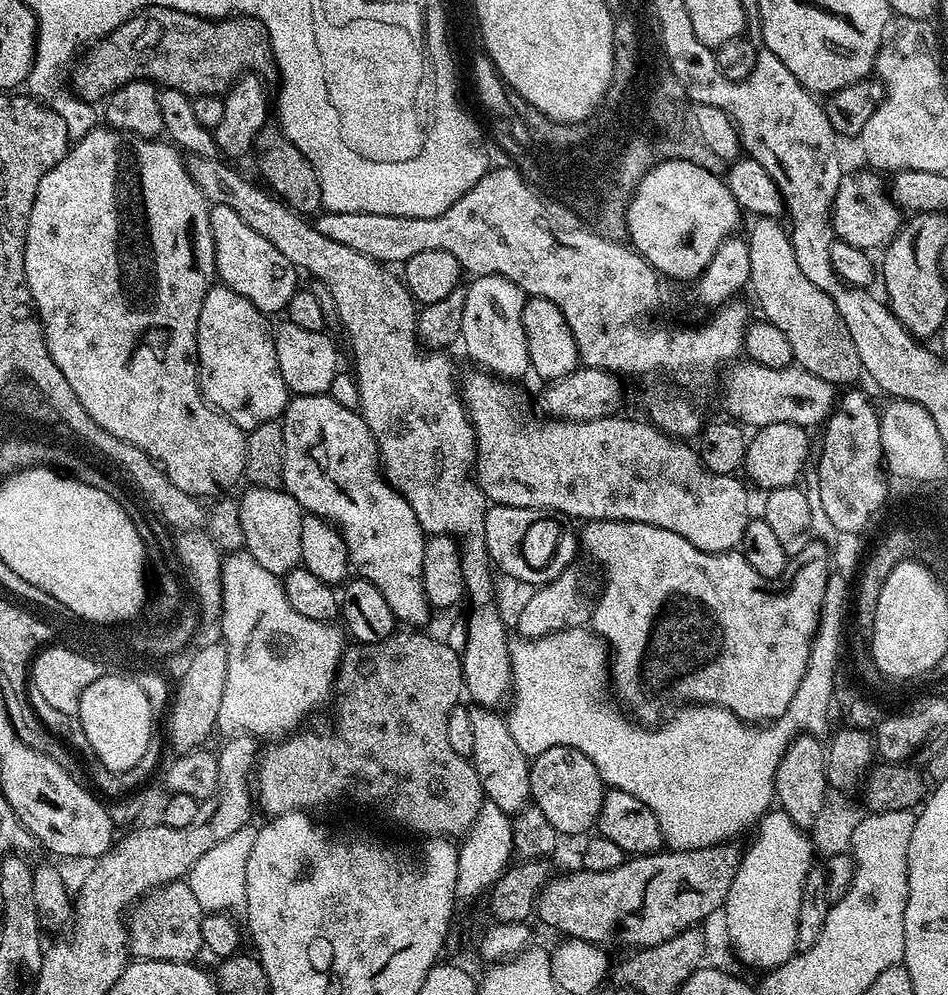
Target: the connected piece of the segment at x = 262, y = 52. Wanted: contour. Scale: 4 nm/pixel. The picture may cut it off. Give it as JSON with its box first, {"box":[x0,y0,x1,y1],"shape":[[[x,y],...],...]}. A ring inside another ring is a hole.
{"box":[70,6,273,102],"shape":[[[154,6],[135,12],[134,15],[121,22],[109,36],[103,36],[101,40],[95,41],[75,61],[71,69],[73,72],[72,80],[70,76],[70,84],[75,95],[89,102],[96,102],[99,96],[107,98],[116,89],[135,80],[151,80],[161,89],[173,88],[184,92],[189,98],[220,96],[227,93],[228,89],[245,73],[265,74],[264,72],[268,71],[271,73],[273,68],[272,39],[269,38],[262,22],[253,16],[233,14],[227,18],[206,20],[202,16],[195,16],[189,12]]]}

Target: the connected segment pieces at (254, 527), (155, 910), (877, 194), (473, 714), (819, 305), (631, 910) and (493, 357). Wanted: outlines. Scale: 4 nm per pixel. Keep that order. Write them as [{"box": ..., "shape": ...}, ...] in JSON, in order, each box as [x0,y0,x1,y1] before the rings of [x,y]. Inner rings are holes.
[{"box":[238,486,306,578],"shape":[[[248,486],[238,496],[238,503],[244,548],[252,555],[254,562],[281,578],[297,568],[302,554],[302,522],[306,513],[295,498],[280,488]]]},{"box":[131,882,205,961],"shape":[[[187,882],[166,884],[163,888],[157,888],[139,901],[138,907],[131,913],[131,955],[141,960],[195,961],[195,956],[204,948],[202,918],[205,915],[204,909],[198,906],[198,898],[194,898],[194,890],[190,890]]]},{"box":[832,172,902,250],"shape":[[[856,172],[846,174],[840,179],[838,194],[832,203],[832,230],[839,239],[850,246],[865,250],[883,250],[891,244],[902,227],[901,209],[886,191],[886,184],[879,180],[877,173]]]},{"box":[468,706,530,814],"shape":[[[472,706],[468,708],[470,727],[474,730],[474,750],[471,762],[476,767],[480,785],[484,791],[487,803],[498,806],[498,810],[509,814],[523,811],[529,803],[530,790],[530,760],[520,749],[516,736],[511,732],[509,721],[503,715],[491,708]]]},{"box":[746,217,863,386],"shape":[[[757,217],[752,223],[746,236],[750,254],[749,287],[756,296],[761,315],[786,336],[792,359],[799,367],[834,386],[854,381],[861,376],[863,368],[850,330],[833,300],[799,269],[789,231],[775,217]]]},{"box":[534,842,741,950],"shape":[[[725,842],[709,848],[636,854],[614,870],[575,870],[557,880],[549,879],[534,912],[546,927],[556,927],[564,938],[601,946],[625,944],[628,950],[652,948],[687,928],[703,925],[707,916],[724,908],[741,855],[741,846]]]},{"box":[460,276,529,382],"shape":[[[477,276],[467,285],[466,307],[462,313],[462,330],[460,340],[468,351],[468,356],[473,360],[477,369],[483,370],[505,382],[519,381],[519,376],[529,375],[528,339],[526,330],[522,330],[522,310],[526,293],[510,278],[501,276]]]}]

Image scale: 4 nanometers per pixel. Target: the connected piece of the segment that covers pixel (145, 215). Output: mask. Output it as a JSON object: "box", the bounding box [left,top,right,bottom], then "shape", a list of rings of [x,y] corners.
{"box":[24,126,250,498],"shape":[[[97,126],[97,127],[95,127],[95,128],[92,128],[92,129],[91,129],[91,130],[90,130],[90,134],[86,134],[86,135],[85,135],[85,136],[83,136],[83,137],[82,137],[82,138],[81,138],[81,140],[77,140],[77,141],[75,141],[75,143],[73,143],[73,144],[72,144],[72,145],[71,145],[71,147],[69,147],[69,150],[68,150],[68,153],[66,153],[66,155],[64,155],[64,157],[63,157],[63,158],[62,158],[62,162],[58,162],[58,166],[54,166],[54,170],[50,170],[50,171],[49,171],[49,172],[48,172],[48,173],[47,173],[47,174],[46,174],[46,178],[42,178],[42,182],[38,182],[38,194],[34,194],[34,206],[33,206],[33,207],[32,207],[32,209],[31,209],[31,210],[30,210],[30,218],[29,218],[29,219],[28,219],[28,229],[27,229],[27,230],[26,230],[26,246],[25,246],[25,247],[24,247],[24,269],[25,269],[25,270],[26,270],[26,282],[27,282],[27,283],[28,283],[28,289],[29,289],[29,290],[30,290],[30,294],[31,294],[31,295],[32,295],[32,303],[33,303],[33,304],[35,304],[35,306],[36,306],[36,314],[37,314],[37,316],[39,316],[39,317],[40,317],[40,324],[41,324],[41,326],[43,326],[43,327],[44,327],[44,345],[45,345],[45,346],[46,346],[46,347],[47,347],[47,348],[48,348],[48,356],[49,356],[49,358],[50,358],[50,359],[52,359],[52,361],[53,361],[53,362],[54,362],[54,366],[56,366],[56,367],[57,367],[57,370],[58,370],[58,372],[59,372],[59,375],[58,375],[58,376],[59,376],[59,379],[60,379],[60,380],[62,380],[62,379],[64,379],[64,380],[65,380],[65,382],[66,382],[66,383],[68,383],[68,386],[66,386],[66,388],[67,388],[67,391],[68,391],[68,392],[73,392],[73,393],[74,393],[74,394],[78,394],[78,402],[79,402],[79,403],[80,403],[80,407],[81,407],[81,409],[82,409],[82,411],[83,411],[83,412],[85,412],[85,413],[86,413],[86,414],[90,414],[90,418],[94,418],[94,422],[98,422],[98,426],[102,426],[102,430],[106,430],[106,431],[107,431],[107,432],[109,432],[109,434],[110,434],[110,435],[112,435],[112,436],[113,436],[113,437],[114,437],[114,438],[118,438],[118,439],[119,439],[119,440],[125,440],[125,442],[126,442],[126,443],[128,443],[128,444],[133,444],[133,446],[135,446],[135,448],[140,448],[140,449],[142,449],[142,450],[143,450],[143,451],[144,451],[144,452],[145,452],[145,453],[146,453],[146,455],[147,455],[147,456],[151,456],[151,457],[152,457],[152,459],[153,459],[153,460],[155,460],[155,461],[156,461],[156,463],[157,463],[157,464],[159,464],[159,465],[160,465],[160,467],[161,467],[161,468],[163,468],[163,470],[164,470],[164,472],[165,472],[165,473],[166,473],[166,475],[167,475],[167,476],[168,476],[168,481],[169,481],[169,482],[170,482],[170,483],[171,483],[171,484],[173,484],[173,485],[174,485],[174,486],[178,486],[178,490],[182,490],[182,491],[183,491],[183,492],[189,492],[189,493],[190,493],[190,495],[192,495],[192,496],[194,496],[194,497],[197,497],[197,498],[205,498],[205,497],[204,497],[204,496],[216,496],[216,495],[217,495],[217,496],[216,496],[216,497],[219,497],[219,496],[220,496],[220,495],[221,495],[221,494],[224,494],[224,493],[220,493],[220,494],[219,494],[219,492],[224,492],[224,491],[226,491],[226,490],[227,490],[227,488],[232,488],[232,487],[234,487],[234,486],[235,486],[235,484],[236,484],[236,483],[238,483],[238,482],[239,482],[239,480],[240,480],[240,479],[241,479],[241,480],[242,480],[242,481],[243,481],[243,480],[244,480],[244,479],[245,479],[245,476],[246,476],[246,469],[247,469],[247,466],[248,466],[248,458],[249,458],[249,455],[250,455],[250,440],[249,440],[249,437],[248,437],[248,436],[247,436],[247,435],[246,435],[246,433],[245,433],[245,432],[243,432],[243,431],[242,431],[242,429],[240,429],[240,428],[239,428],[239,426],[237,426],[237,424],[236,424],[236,423],[235,423],[235,422],[233,422],[233,420],[231,420],[231,419],[230,419],[230,417],[228,417],[228,416],[224,416],[224,415],[222,415],[222,414],[221,414],[221,413],[220,413],[220,411],[219,411],[219,410],[218,410],[218,409],[216,409],[216,408],[214,408],[214,407],[212,407],[212,405],[211,405],[211,404],[209,404],[209,403],[208,403],[208,401],[207,401],[207,400],[205,400],[205,398],[204,398],[204,393],[203,393],[203,392],[201,392],[201,390],[200,390],[200,381],[199,381],[199,379],[198,379],[198,361],[197,361],[197,358],[196,358],[196,351],[197,351],[197,350],[198,350],[198,314],[202,314],[202,302],[203,302],[203,301],[204,301],[204,299],[205,299],[205,298],[206,298],[206,294],[207,294],[207,293],[208,293],[208,289],[209,289],[209,288],[211,288],[211,287],[213,287],[213,284],[214,284],[214,281],[215,281],[215,280],[216,280],[216,279],[217,279],[217,274],[216,274],[216,251],[215,251],[215,250],[214,250],[214,234],[213,234],[213,233],[212,233],[212,231],[211,231],[211,230],[210,230],[210,214],[209,214],[209,213],[208,213],[208,210],[209,210],[209,207],[210,207],[210,201],[208,201],[208,200],[207,200],[207,198],[205,198],[205,196],[204,196],[204,195],[203,195],[203,194],[202,194],[202,190],[198,190],[198,186],[197,186],[197,185],[196,185],[196,183],[195,183],[195,182],[194,182],[194,178],[193,178],[193,177],[192,177],[192,176],[191,176],[191,174],[190,174],[190,173],[188,173],[188,166],[187,166],[187,163],[185,163],[185,161],[184,161],[184,160],[183,160],[183,159],[182,159],[182,160],[181,160],[181,161],[180,161],[180,156],[179,156],[179,155],[180,155],[180,156],[181,156],[181,153],[180,153],[180,152],[179,152],[179,151],[177,151],[177,149],[176,149],[176,148],[175,148],[175,147],[173,147],[173,145],[172,145],[172,144],[171,144],[171,143],[168,143],[168,142],[165,142],[165,141],[164,141],[164,140],[163,140],[163,139],[160,139],[160,138],[149,138],[149,137],[147,137],[147,136],[134,136],[134,135],[132,135],[132,133],[131,133],[131,132],[121,132],[121,131],[119,131],[119,130],[117,130],[117,129],[115,129],[115,128],[110,128],[110,127],[107,127],[107,126]]]}

